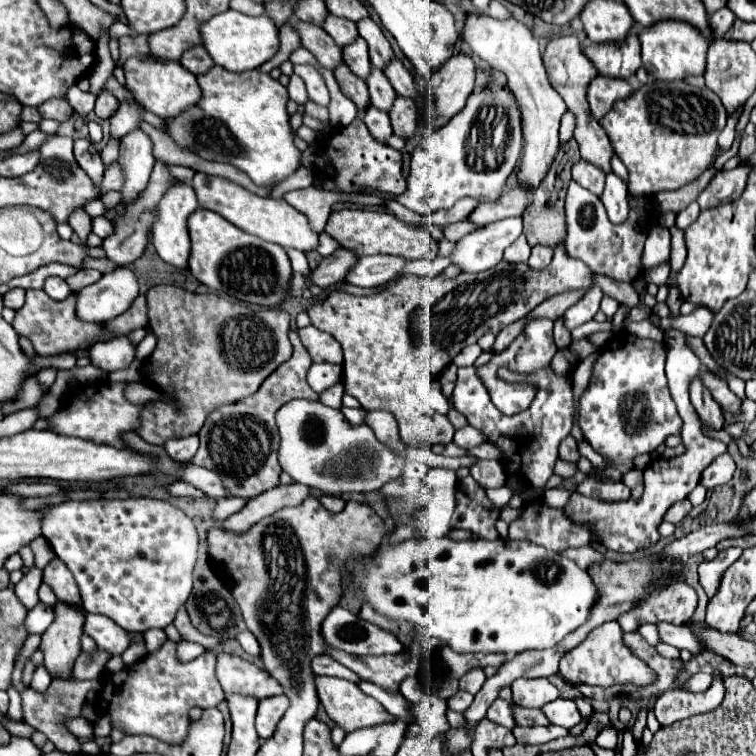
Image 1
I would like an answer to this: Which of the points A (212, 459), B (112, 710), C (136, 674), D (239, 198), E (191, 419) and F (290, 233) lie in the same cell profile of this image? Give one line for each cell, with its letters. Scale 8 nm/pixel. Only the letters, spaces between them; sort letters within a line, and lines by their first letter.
A
B C
D F
E

